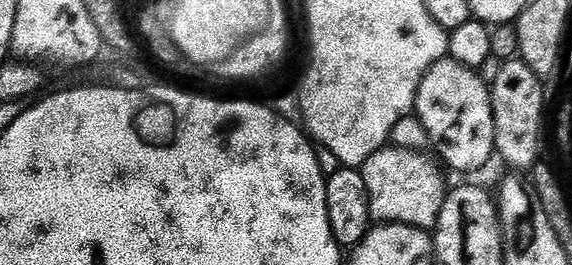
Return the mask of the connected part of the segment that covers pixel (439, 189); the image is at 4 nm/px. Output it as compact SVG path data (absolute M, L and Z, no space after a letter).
M387 146L362 164L360 171L364 186L368 186L371 221L410 224L414 228L433 230L446 201L448 186L442 182L437 166L426 156L421 151Z

